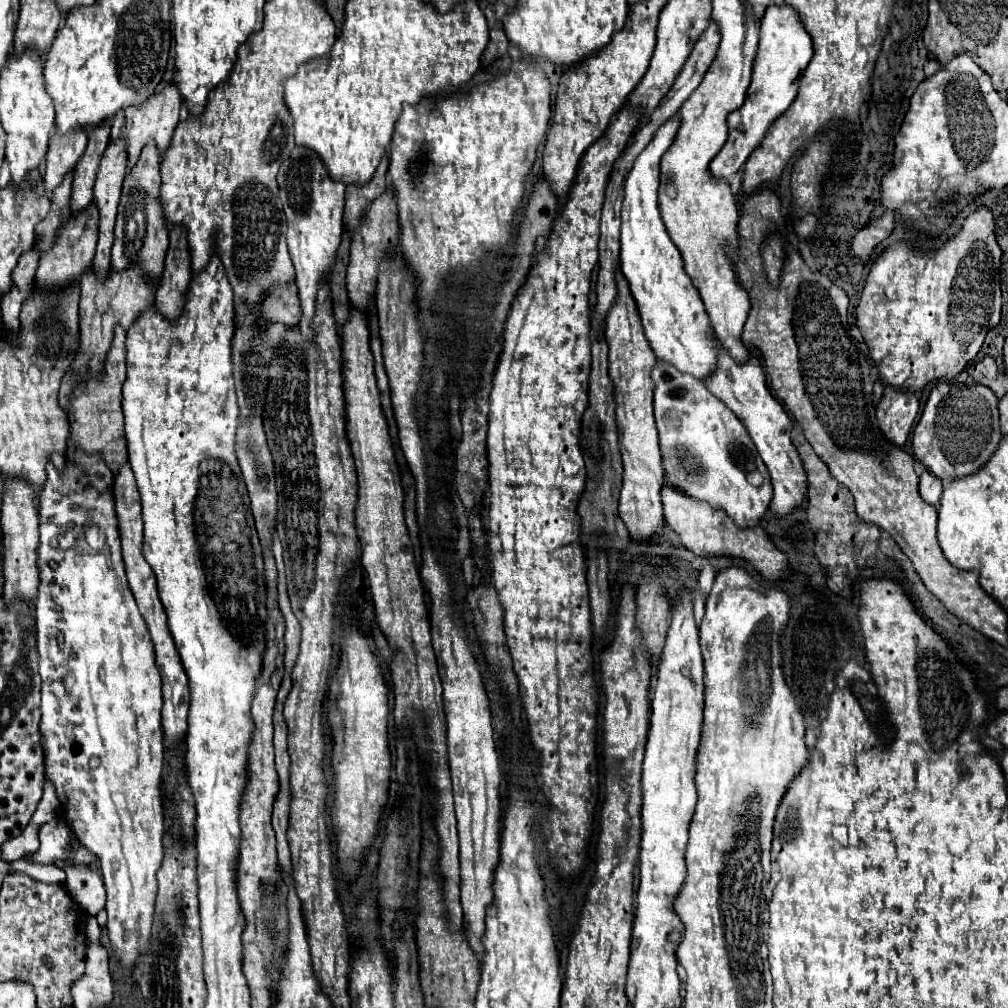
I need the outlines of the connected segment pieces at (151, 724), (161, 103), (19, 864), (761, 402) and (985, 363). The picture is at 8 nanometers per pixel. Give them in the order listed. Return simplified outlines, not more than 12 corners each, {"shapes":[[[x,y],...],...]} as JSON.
{"shapes":[[[114,473],[38,493],[46,775],[146,953],[162,681]],[[174,85],[126,109],[128,167],[148,139],[170,145],[182,95]],[[18,859],[12,871],[24,871],[46,885],[64,885],[66,873],[58,865]],[[718,347],[706,387],[746,427],[772,479],[770,511],[792,513],[808,477],[758,359]],[[992,357],[970,367],[980,385],[996,387],[998,367]]]}

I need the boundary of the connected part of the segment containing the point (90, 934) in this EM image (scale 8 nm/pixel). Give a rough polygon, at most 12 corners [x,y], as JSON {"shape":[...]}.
{"shape":[[95,916],[86,921],[86,935],[89,941],[99,942],[99,924]]}

